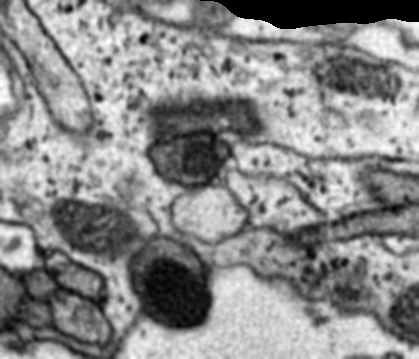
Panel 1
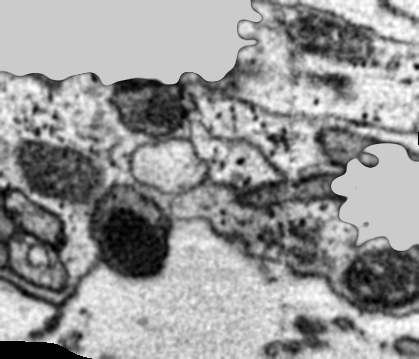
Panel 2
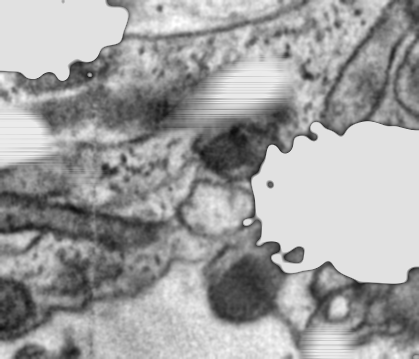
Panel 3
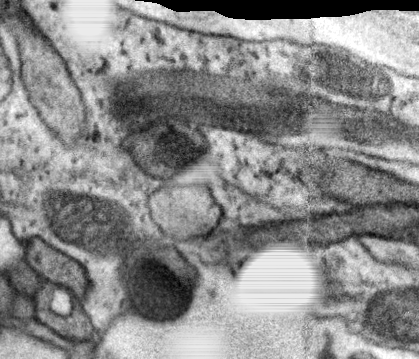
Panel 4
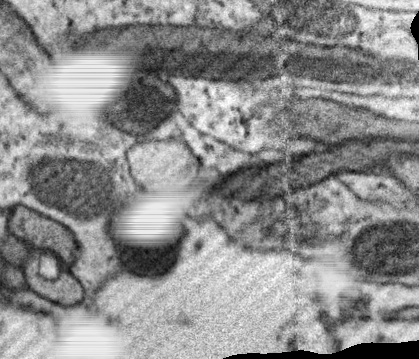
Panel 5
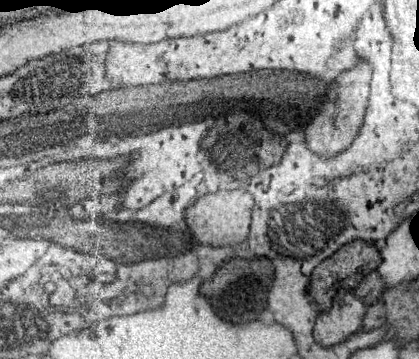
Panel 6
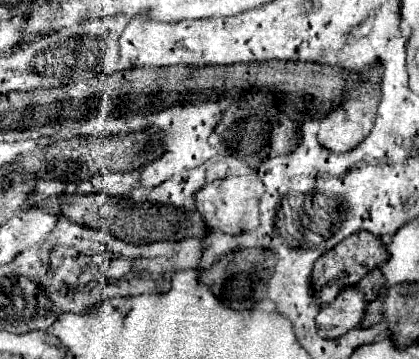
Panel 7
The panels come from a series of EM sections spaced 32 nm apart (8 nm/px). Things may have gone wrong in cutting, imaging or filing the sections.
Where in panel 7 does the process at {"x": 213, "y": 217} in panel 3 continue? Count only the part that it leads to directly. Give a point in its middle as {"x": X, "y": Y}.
{"x": 229, "y": 204}

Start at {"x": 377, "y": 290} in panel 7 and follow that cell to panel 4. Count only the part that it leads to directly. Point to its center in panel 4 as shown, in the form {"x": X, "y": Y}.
{"x": 26, "y": 281}

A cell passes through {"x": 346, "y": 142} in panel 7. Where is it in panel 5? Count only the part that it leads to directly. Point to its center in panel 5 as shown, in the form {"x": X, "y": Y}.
{"x": 28, "y": 67}

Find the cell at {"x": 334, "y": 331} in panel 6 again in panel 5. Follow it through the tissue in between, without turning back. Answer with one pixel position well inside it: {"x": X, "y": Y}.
{"x": 67, "y": 291}

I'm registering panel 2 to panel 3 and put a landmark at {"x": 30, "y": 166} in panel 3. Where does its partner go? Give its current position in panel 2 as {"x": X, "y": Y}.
{"x": 356, "y": 137}

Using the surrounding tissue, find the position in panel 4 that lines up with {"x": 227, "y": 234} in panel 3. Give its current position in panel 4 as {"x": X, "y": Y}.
{"x": 174, "y": 233}

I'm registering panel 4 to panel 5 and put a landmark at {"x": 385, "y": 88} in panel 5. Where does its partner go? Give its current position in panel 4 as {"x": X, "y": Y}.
{"x": 412, "y": 154}

